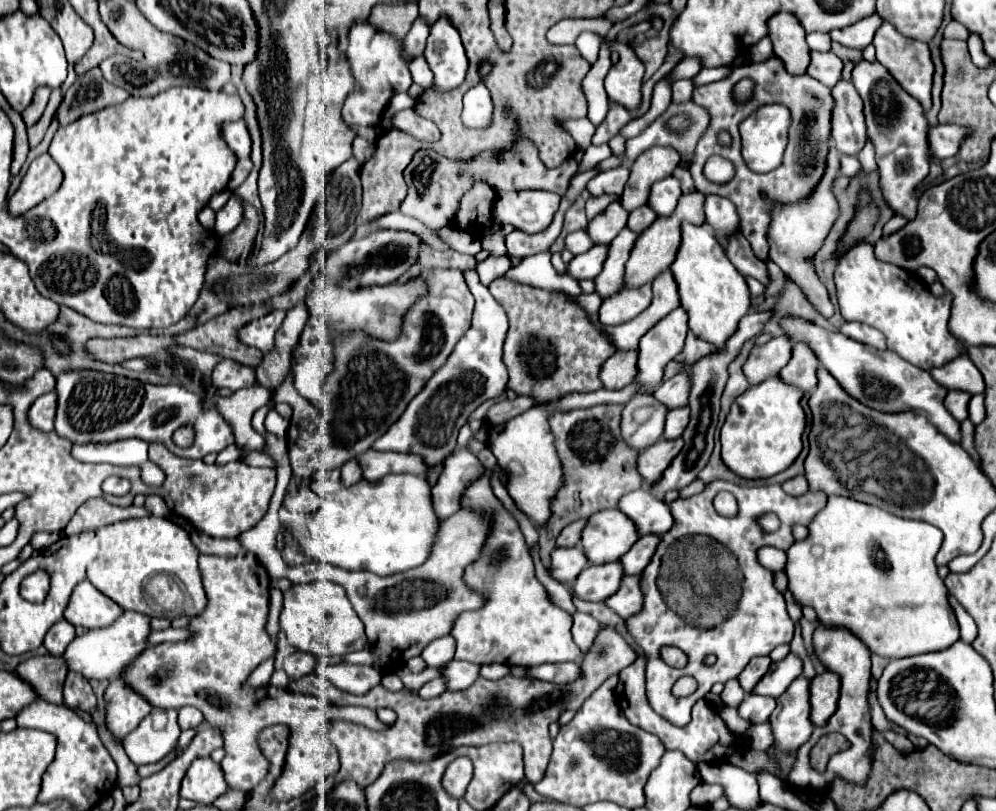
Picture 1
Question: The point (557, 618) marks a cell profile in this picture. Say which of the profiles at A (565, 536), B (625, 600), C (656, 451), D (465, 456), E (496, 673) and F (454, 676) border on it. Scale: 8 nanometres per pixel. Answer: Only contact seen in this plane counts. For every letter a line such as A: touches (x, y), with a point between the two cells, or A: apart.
A: apart
B: apart
C: apart
D: touches (466, 485)
E: touches (496, 662)
F: touches (467, 661)

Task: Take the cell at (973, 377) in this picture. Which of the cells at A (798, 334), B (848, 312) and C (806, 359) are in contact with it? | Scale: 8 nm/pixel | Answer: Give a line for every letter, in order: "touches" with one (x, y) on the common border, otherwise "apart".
A: touches (937, 381)
B: touches (946, 362)
C: apart

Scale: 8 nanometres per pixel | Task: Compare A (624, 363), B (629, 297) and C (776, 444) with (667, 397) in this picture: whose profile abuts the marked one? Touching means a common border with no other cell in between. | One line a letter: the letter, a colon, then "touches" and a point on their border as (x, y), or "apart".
A: apart
B: apart
C: apart

